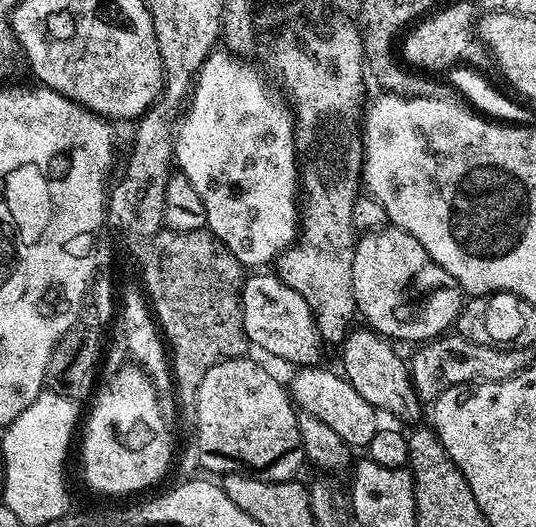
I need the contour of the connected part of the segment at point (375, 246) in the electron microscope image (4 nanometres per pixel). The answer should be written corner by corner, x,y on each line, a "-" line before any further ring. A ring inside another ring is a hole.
392,225
358,238
353,288
357,315
390,341
406,339
417,345
446,334
463,306
463,292
447,269
439,266
411,233

